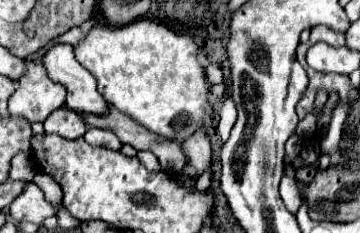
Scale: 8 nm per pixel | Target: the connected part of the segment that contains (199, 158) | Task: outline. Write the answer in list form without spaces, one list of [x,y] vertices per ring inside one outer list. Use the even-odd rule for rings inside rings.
[[[193,135],[191,141],[185,141],[185,155],[189,157],[187,167],[193,167],[199,175],[211,167],[211,145],[207,135]]]

